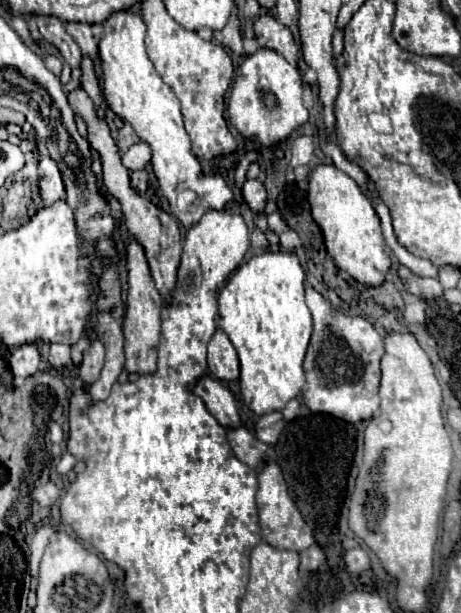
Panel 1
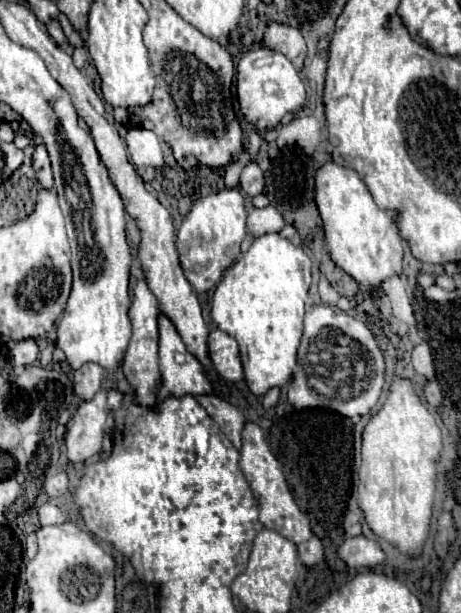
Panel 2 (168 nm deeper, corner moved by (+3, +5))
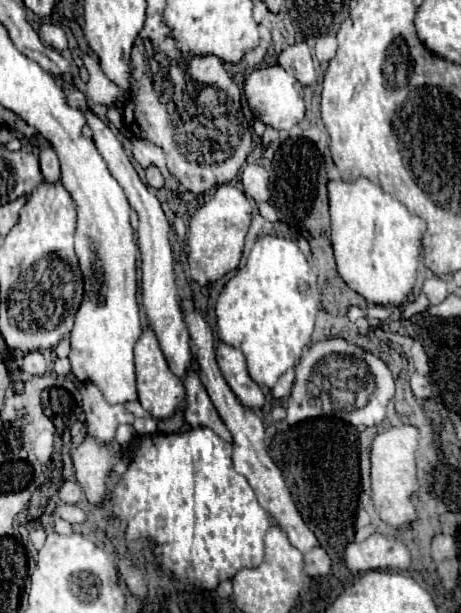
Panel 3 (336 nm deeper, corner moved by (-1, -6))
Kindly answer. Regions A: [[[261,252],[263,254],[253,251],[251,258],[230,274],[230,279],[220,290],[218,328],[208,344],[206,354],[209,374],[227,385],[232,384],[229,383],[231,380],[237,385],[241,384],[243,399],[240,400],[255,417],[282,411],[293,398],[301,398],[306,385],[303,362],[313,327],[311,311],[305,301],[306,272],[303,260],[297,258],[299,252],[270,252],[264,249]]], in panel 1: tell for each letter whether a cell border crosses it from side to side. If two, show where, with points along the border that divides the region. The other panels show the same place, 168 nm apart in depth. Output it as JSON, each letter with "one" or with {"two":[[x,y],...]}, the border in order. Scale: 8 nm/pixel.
{"A":{"two":[[218,328],[228,337],[237,354],[239,377],[236,383]]}}

